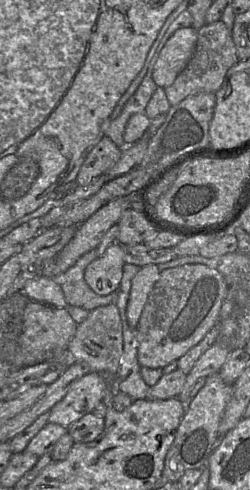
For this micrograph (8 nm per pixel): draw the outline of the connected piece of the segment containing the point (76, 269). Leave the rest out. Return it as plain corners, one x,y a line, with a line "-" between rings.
96,249
91,250
66,272
52,277
61,286
68,306
77,306
90,312
101,306
115,305
118,290
101,297
93,292
85,281
85,269
96,258

